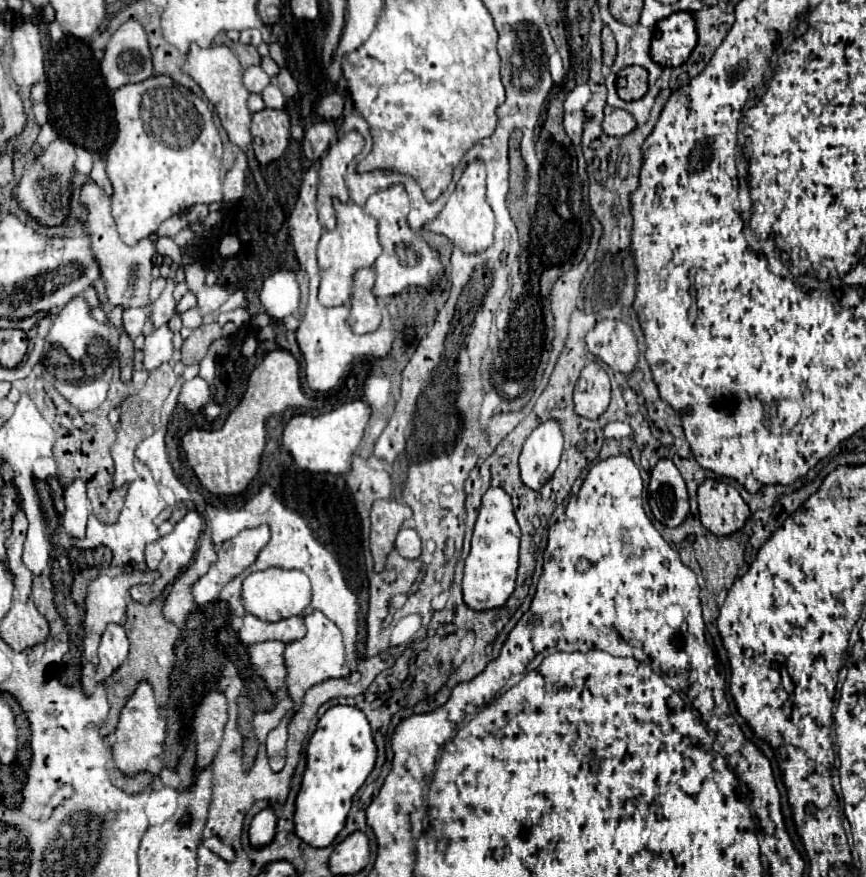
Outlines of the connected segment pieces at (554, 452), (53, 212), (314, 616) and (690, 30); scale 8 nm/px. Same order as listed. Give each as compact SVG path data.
M549 419L541 423L523 445L519 457L523 483L531 489L543 487L555 473L561 453L563 453L561 425L557 419Z
M53 141L27 169L15 189L19 205L43 225L59 225L69 215L69 177L73 173L75 147L69 141Z
M311 611L305 615L305 637L291 641L285 645L285 667L287 667L287 691L289 697L295 701L295 709L301 705L305 691L311 685L317 685L319 681L331 679L331 677L347 677L349 669L345 665L345 647L343 647L343 635L339 627L327 619L321 611Z
M673 13L661 19L651 39L651 59L661 67L683 65L697 45L697 27L691 13Z

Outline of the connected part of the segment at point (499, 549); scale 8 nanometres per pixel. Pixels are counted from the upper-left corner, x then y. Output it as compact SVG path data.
M491 487L483 495L481 511L475 521L471 539L471 553L465 559L463 571L463 599L475 611L485 611L505 605L515 589L517 567L519 567L519 543L521 529L513 513L511 497L501 487Z

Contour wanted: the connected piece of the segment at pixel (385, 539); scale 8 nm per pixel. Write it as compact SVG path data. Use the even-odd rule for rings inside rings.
M395 499L375 501L371 507L371 553L375 561L375 571L383 571L385 559L393 549L399 527L411 517L411 509Z

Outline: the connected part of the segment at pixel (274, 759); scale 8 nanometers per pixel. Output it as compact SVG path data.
M275 727L267 735L267 757L273 771L283 769L285 765L285 743L287 743L287 727Z

